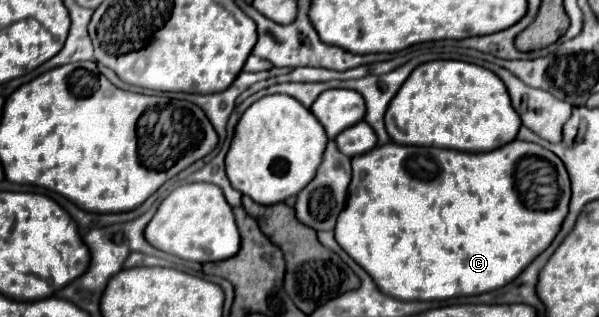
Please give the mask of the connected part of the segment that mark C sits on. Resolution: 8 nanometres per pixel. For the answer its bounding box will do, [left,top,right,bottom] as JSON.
[335,140,571,300]

